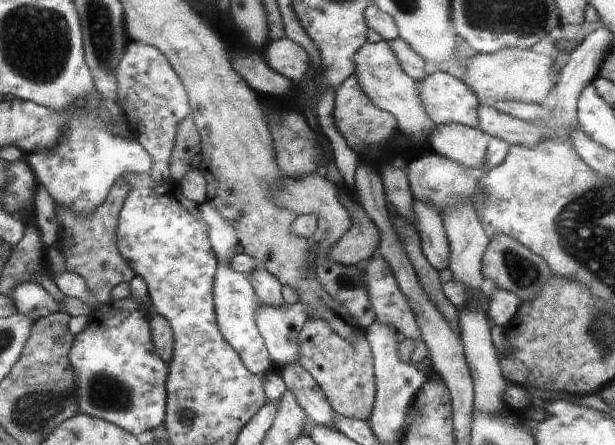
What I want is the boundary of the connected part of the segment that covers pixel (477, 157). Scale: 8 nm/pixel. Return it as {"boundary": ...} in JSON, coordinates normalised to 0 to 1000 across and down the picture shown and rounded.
{"boundary":[[[728,276],[711,283],[698,308],[698,337],[733,355],[763,378],[789,366],[790,321],[798,310],[787,292]]]}

